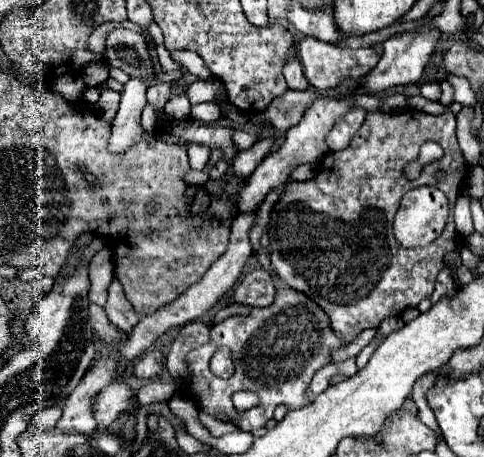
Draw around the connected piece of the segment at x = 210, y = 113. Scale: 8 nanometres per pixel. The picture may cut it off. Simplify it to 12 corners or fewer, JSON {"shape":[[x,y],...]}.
{"shape":[[217,103],[193,105],[191,119],[213,123],[221,119]]}

